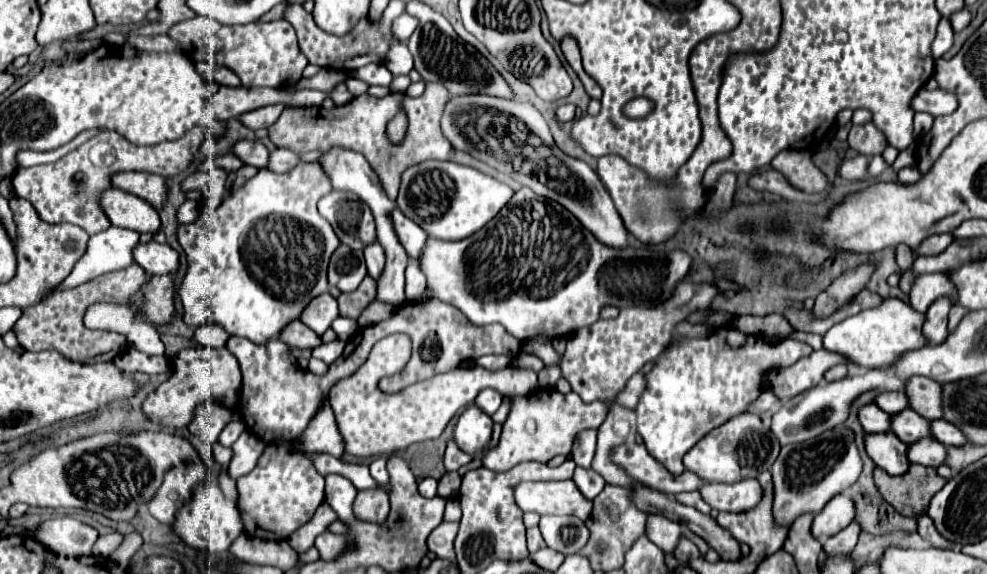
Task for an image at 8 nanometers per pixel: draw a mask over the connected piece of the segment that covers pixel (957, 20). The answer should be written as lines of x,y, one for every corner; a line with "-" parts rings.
963,8
961,12
955,12
955,14
951,14
951,26
953,26
953,30
955,32
961,32
967,24
969,24
969,20
971,20
971,14
969,14
969,10
967,8

